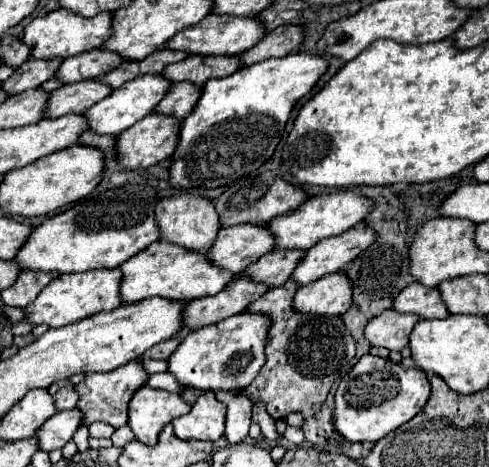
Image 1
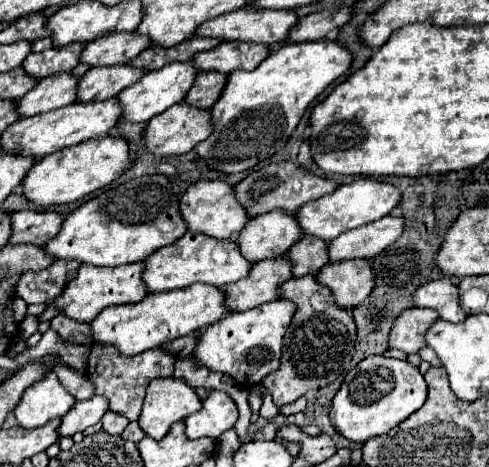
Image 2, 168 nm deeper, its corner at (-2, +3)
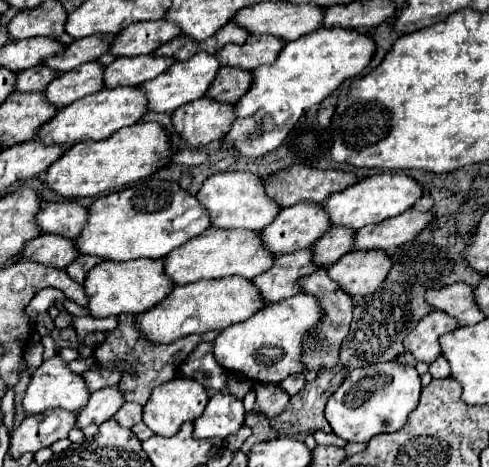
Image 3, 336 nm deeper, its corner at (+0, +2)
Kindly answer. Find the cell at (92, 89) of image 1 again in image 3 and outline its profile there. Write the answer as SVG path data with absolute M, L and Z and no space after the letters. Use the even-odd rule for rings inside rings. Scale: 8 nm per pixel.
M132 56L132 58L118 58L110 66L106 66L104 82L106 88L118 88L118 86L138 86L142 82L148 82L162 74L166 68L170 68L176 60L168 60L168 56Z

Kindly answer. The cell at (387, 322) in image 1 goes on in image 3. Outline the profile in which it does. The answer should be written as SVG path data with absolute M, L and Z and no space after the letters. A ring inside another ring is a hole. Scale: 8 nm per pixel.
M432 310L428 316L424 316L418 326L404 338L404 346L408 352L416 356L416 360L432 364L440 354L442 348L438 344L438 338L446 332L452 332L458 328L458 320L448 316L446 312Z

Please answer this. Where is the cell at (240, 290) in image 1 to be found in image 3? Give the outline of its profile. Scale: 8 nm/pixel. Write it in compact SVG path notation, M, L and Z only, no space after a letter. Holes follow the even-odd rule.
M308 248L276 256L274 266L254 278L254 284L260 290L262 298L266 302L280 302L302 292L300 278L318 270L318 266L312 262L312 254L312 248Z

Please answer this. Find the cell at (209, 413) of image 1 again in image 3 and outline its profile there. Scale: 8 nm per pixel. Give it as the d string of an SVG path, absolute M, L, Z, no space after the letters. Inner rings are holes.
M220 392L210 398L204 414L194 420L196 438L226 438L238 432L244 424L244 406L242 400L230 392Z

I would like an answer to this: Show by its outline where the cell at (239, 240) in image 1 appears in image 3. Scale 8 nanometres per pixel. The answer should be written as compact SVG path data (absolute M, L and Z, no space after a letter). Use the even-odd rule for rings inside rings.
M296 204L282 208L276 220L262 230L264 246L276 254L310 248L322 232L328 232L328 212L322 204Z

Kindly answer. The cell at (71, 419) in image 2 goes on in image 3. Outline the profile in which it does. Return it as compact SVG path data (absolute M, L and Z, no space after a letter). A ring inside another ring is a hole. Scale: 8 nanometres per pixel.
M108 386L98 392L92 392L86 408L78 414L78 428L84 428L88 424L102 424L110 420L116 410L120 410L124 404L124 394L120 392L120 386Z

